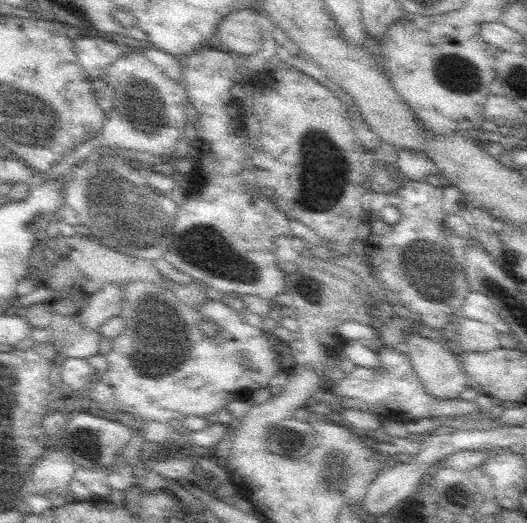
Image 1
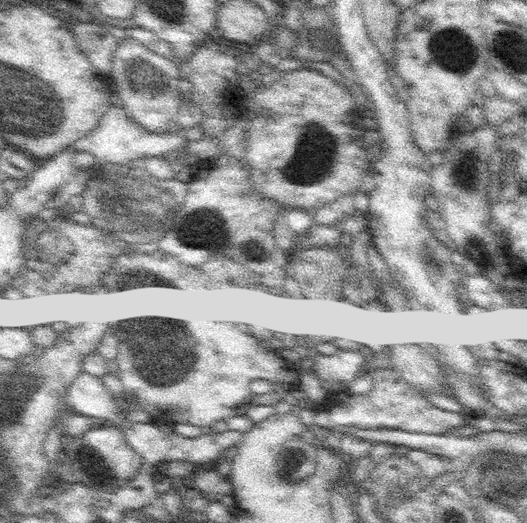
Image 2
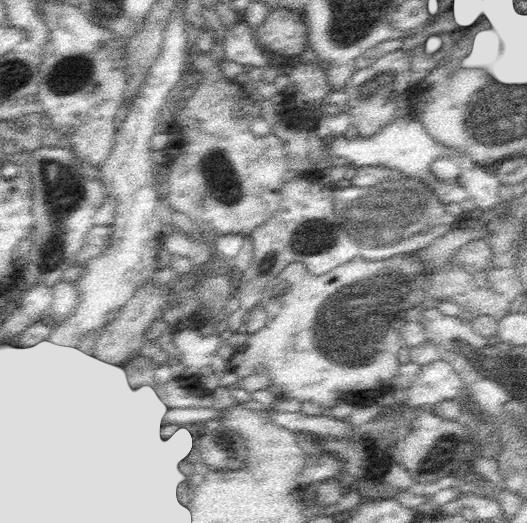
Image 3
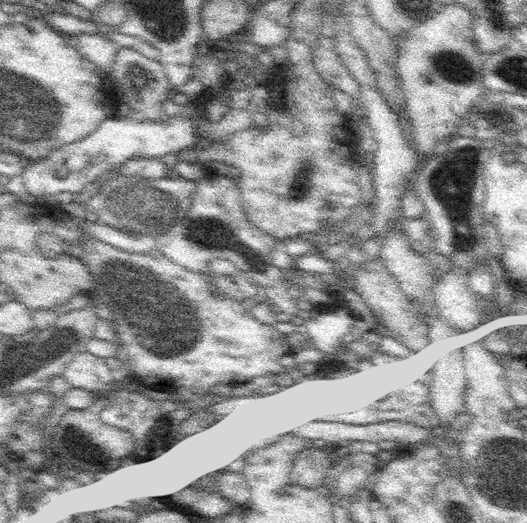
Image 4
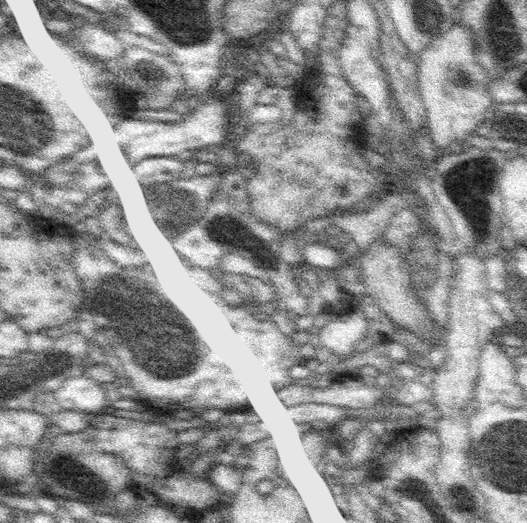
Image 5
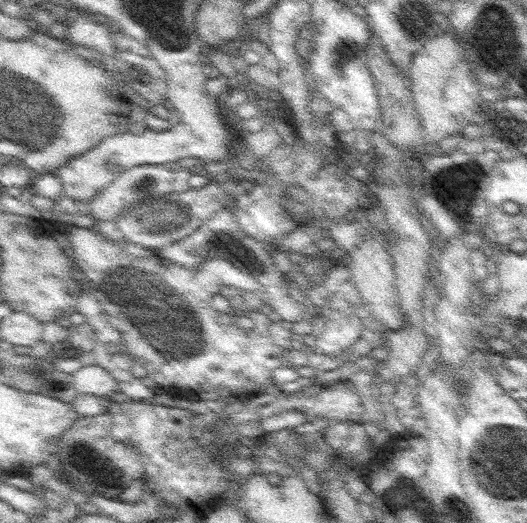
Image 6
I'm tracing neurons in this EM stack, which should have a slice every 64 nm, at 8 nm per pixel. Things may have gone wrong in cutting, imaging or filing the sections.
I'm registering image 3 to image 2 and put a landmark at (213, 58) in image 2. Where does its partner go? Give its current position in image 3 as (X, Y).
(308, 74)

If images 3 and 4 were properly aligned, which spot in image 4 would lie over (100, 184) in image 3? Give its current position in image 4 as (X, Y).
(421, 178)

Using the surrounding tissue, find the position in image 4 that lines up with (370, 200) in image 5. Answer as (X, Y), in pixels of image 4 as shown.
(358, 210)

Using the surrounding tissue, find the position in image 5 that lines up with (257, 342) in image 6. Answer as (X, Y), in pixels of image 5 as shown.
(268, 338)

